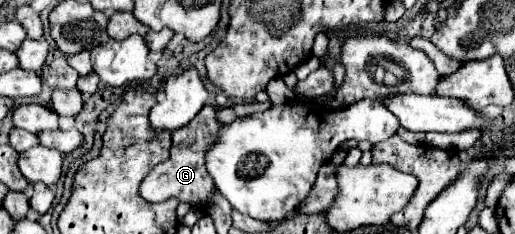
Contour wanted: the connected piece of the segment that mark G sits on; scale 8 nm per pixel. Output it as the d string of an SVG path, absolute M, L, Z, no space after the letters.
M206 104L196 114L196 118L192 118L184 128L176 128L176 132L172 132L170 158L156 164L156 168L152 168L152 172L140 182L140 190L138 190L140 196L154 204L164 202L174 196L180 202L190 202L198 210L206 210L214 182L206 170L204 154L206 154L206 148L216 140L218 128L220 128L220 124L216 120L216 110L210 104Z

